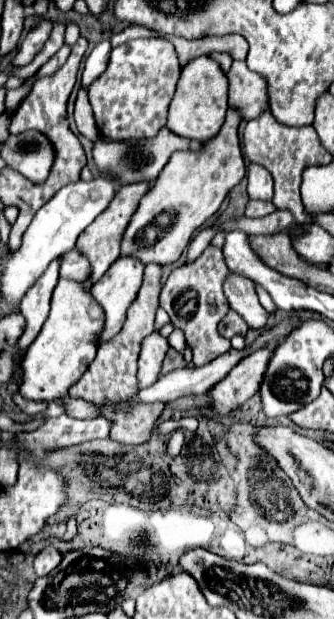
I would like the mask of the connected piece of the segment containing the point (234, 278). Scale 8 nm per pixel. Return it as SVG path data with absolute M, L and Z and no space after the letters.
M229 272L223 288L229 306L239 312L251 328L263 328L267 324L267 310L259 304L255 284L247 276L239 272Z

